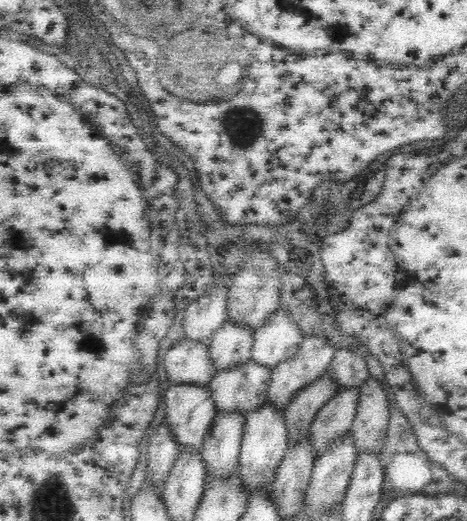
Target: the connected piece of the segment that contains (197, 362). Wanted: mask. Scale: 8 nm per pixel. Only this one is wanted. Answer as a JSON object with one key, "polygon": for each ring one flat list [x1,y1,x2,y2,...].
{"polygon":[[180,338,180,341,167,352,163,363,170,386,208,386,216,373,207,347,186,338]]}

